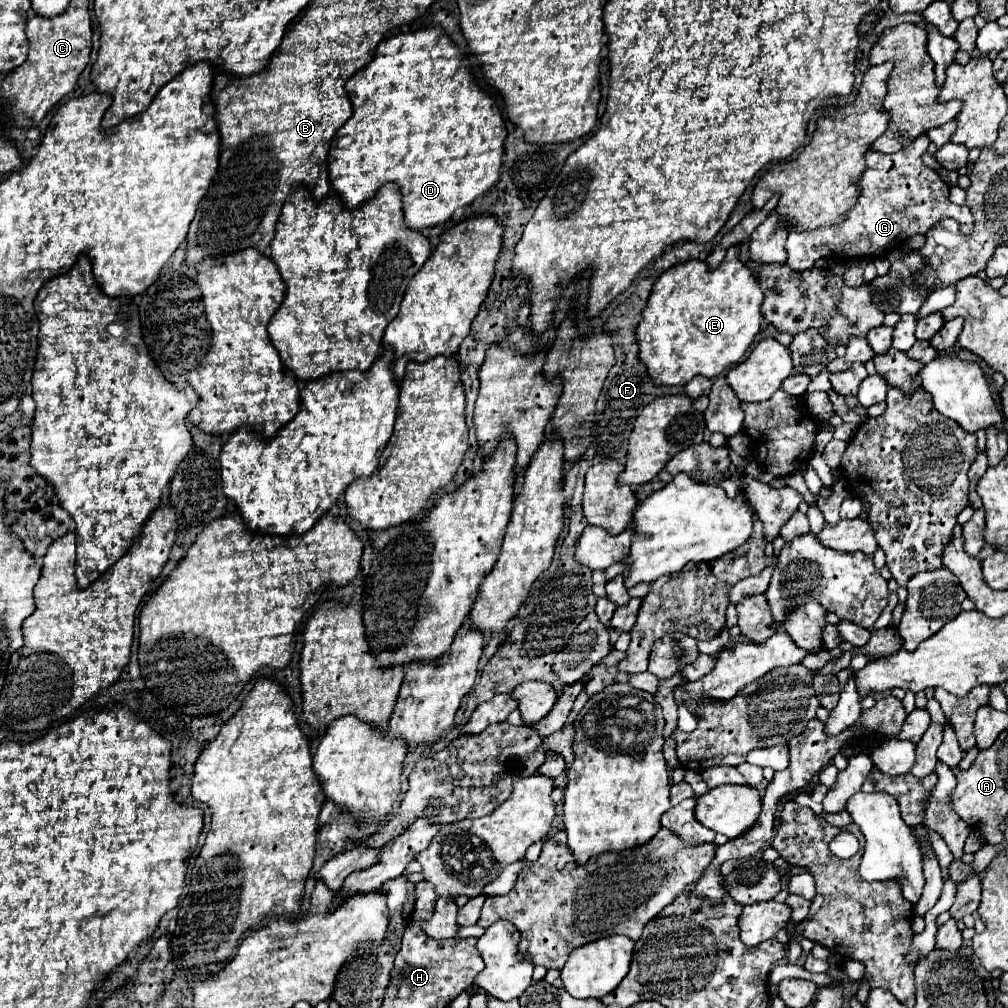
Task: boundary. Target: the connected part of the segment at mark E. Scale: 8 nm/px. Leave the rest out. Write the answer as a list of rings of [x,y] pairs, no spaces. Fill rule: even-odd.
[[[735,244],[727,250],[727,258],[713,272],[703,260],[687,260],[671,266],[663,272],[649,296],[649,302],[643,310],[643,320],[637,326],[637,342],[639,342],[639,358],[645,362],[651,378],[657,384],[677,386],[687,384],[693,376],[701,374],[707,378],[715,378],[729,368],[729,364],[741,362],[747,348],[753,344],[757,332],[761,330],[763,314],[763,290],[759,286],[757,276],[751,272],[747,264],[739,260],[741,246]]]

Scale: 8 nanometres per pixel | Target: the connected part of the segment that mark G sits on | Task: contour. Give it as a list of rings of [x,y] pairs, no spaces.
[[[921,134],[909,146],[899,152],[883,154],[869,150],[865,154],[867,168],[859,182],[861,196],[857,204],[847,212],[845,220],[835,226],[821,226],[815,230],[789,230],[785,242],[787,266],[791,270],[807,270],[819,258],[835,260],[853,260],[853,258],[875,258],[885,256],[891,250],[899,248],[907,238],[915,234],[927,234],[943,218],[953,218],[963,226],[963,232],[971,234],[973,218],[967,206],[957,206],[949,200],[949,184],[945,184],[939,174],[927,168],[921,160],[927,152],[929,136]]]

